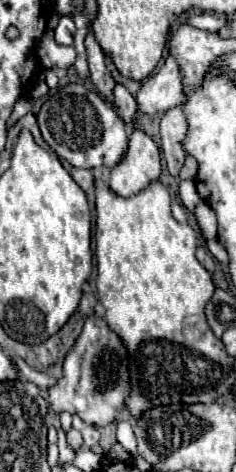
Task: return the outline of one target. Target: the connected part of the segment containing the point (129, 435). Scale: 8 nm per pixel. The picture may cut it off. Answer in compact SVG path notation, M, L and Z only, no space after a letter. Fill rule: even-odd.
M117 422L117 440L123 444L125 450L129 450L133 456L137 456L137 442L135 442L135 434L129 422Z

